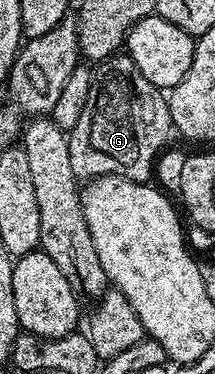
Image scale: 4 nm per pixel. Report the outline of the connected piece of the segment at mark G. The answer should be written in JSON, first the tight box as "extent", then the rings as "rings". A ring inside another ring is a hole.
{"extent":[68,55,170,182],"rings":[[[113,55],[93,72],[90,95],[86,95],[86,107],[82,107],[78,123],[68,133],[70,167],[74,167],[77,179],[112,175],[131,181],[147,182],[151,178],[148,176],[152,173],[152,164],[155,163],[160,148],[168,141],[168,133],[170,134],[168,106],[161,90],[156,89],[154,83],[141,75],[131,57]]]}

